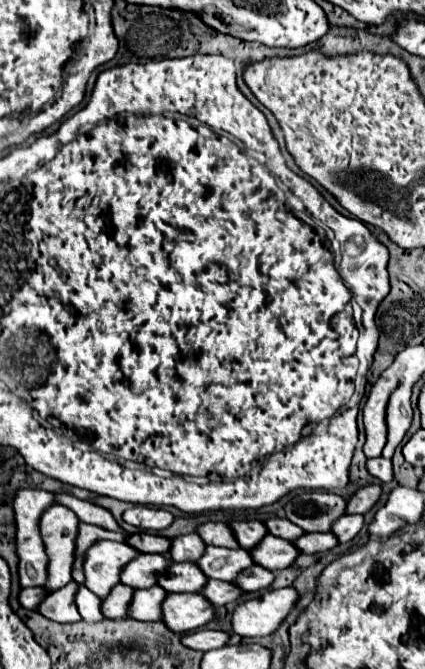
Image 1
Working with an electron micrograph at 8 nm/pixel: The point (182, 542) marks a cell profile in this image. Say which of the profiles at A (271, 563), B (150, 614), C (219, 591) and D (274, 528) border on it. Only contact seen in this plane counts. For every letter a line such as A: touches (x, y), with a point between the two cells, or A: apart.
A: apart
B: apart
C: apart
D: apart

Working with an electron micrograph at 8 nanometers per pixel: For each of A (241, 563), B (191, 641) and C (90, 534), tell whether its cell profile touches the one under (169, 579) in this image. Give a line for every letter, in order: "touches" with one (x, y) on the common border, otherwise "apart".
A: touches (200, 570)
B: apart
C: apart

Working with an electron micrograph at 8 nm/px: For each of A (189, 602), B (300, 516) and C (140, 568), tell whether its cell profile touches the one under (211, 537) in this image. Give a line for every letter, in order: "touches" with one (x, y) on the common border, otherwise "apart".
A: apart
B: apart
C: apart

